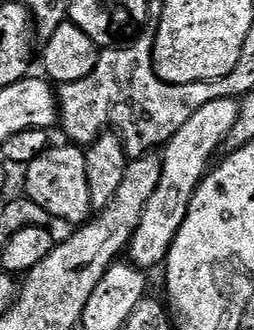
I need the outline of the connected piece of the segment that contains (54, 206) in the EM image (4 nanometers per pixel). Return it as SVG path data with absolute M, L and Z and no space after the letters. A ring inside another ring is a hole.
M75 144L53 145L28 163L24 174L23 193L34 204L46 208L49 219L69 222L69 227L79 228L93 217L90 185L86 178L86 153Z

